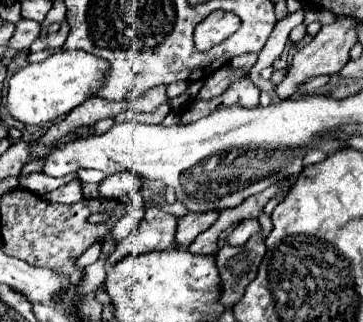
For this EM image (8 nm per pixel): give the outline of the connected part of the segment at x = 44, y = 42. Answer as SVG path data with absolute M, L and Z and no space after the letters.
M63 21L61 23L61 29L53 35L49 35L47 39L37 39L33 45L31 45L31 51L41 51L41 49L55 49L55 47L61 47L65 43L69 35L69 23Z

